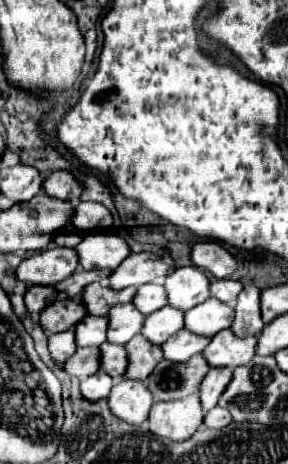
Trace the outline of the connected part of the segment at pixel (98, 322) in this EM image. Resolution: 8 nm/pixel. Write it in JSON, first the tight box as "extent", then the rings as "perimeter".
{"extent":[76,316,106,346],"perimeter":[[[86,316],[76,324],[78,346],[100,346],[106,342],[106,316]]]}

